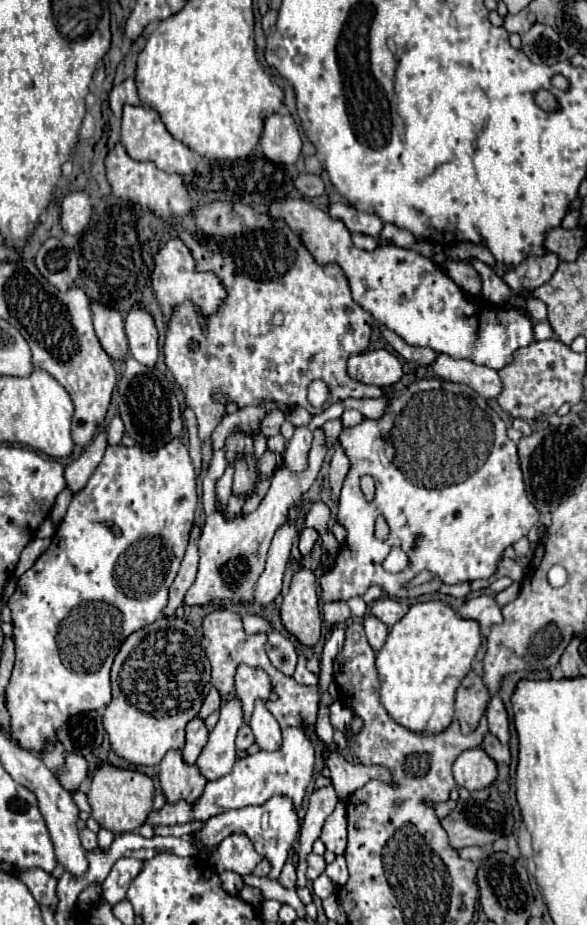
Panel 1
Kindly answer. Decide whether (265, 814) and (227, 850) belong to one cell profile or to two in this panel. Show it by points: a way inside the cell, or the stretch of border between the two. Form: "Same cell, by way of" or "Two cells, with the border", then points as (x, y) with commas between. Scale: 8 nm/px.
Two cells, with the border (217, 847), (224, 839), (231, 837), (233, 834), (244, 834), (248, 836), (254, 849), (263, 858)

